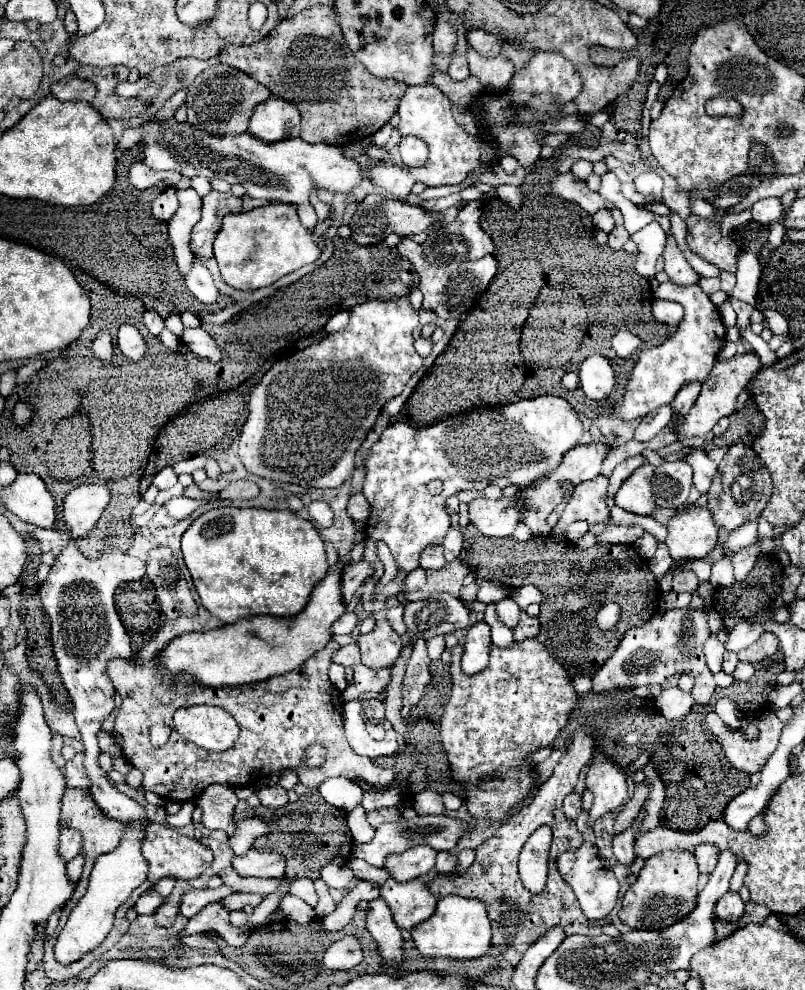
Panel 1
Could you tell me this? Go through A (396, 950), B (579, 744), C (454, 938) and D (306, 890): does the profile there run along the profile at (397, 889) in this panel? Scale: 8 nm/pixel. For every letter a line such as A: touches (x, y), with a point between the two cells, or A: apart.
A: touches (391, 912)
B: touches (431, 892)
C: touches (428, 917)
D: apart

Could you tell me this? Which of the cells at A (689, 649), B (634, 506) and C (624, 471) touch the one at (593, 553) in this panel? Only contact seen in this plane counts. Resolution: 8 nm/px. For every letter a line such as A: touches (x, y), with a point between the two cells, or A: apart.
A: touches (621, 640)
B: apart
C: apart

